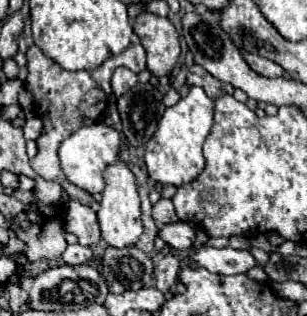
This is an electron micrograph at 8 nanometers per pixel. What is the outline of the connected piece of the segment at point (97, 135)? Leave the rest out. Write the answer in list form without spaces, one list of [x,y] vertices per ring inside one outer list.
[[[93,123],[77,129],[59,147],[59,159],[67,179],[91,195],[101,193],[105,187],[103,171],[107,165],[113,165],[117,161],[119,145],[121,145],[121,135],[113,127],[107,127],[103,123]]]

